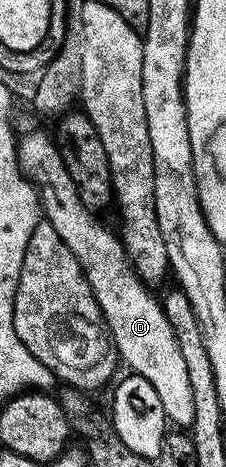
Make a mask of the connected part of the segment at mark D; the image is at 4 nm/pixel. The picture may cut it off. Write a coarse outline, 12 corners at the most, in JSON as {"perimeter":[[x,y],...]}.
{"perimeter":[[22,133],[19,168],[77,258],[118,359],[176,429],[193,390],[160,297],[85,210],[59,145]]}

